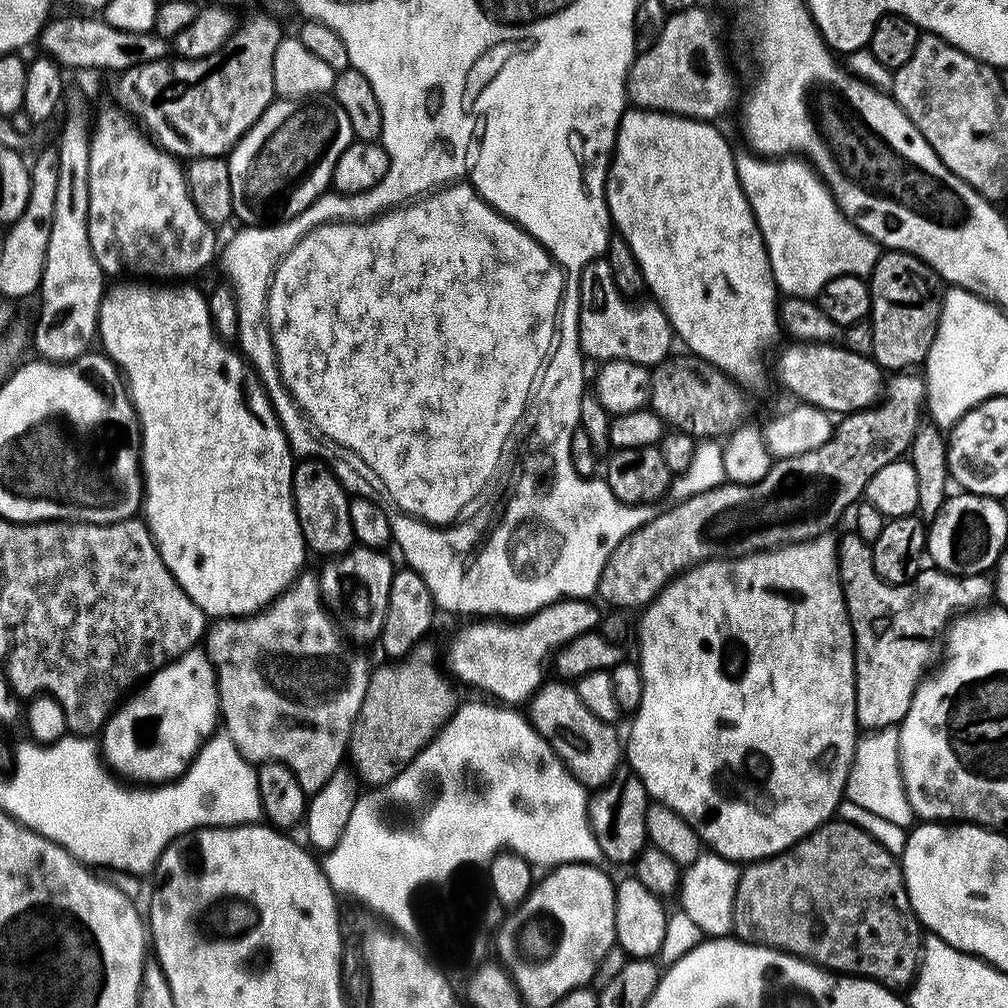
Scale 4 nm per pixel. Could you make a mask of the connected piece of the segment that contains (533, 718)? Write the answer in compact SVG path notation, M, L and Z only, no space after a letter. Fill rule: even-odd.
M556 682L560 684L541 683L532 695L527 705L527 719L530 721L533 730L540 735L545 742L552 747L552 751L560 757L560 763L571 772L574 779L580 781L585 789L595 790L604 787L613 776L616 775L622 764L622 736L615 732L613 725L600 720L586 708L579 697L577 689L568 682Z

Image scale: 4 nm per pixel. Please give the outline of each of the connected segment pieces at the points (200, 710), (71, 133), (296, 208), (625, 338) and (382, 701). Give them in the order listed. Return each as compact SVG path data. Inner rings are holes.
M194 647L163 668L157 668L143 681L142 687L144 689L141 692L133 691L109 716L99 737L98 747L105 764L113 773L133 785L171 782L188 769L189 763L200 753L201 746L217 731L220 695L216 685L216 665L212 663L207 651Z
M95 71L83 73L80 96L72 100L76 109L68 116L58 143L58 195L54 198L54 218L47 243L47 260L40 280L38 297L41 309L34 328L34 348L41 359L49 363L71 363L85 355L99 331L101 300L106 291L106 275L94 258L88 233L90 210L90 116L80 107L84 100L100 92L100 80Z
M283 98L273 99L272 105L262 114L262 118L258 118L258 122L254 122L254 126L249 132L242 137L232 149L227 157L229 174L230 174L230 194L232 195L232 215L236 220L244 226L263 226L266 224L280 224L284 220L294 218L302 210L310 207L315 200L320 199L329 191L332 183L332 175L334 174L334 166L338 162L338 158L342 158L342 154L350 145L354 143L354 137L350 130L350 118L346 118L346 110L342 110L342 106L338 106L335 100L331 98L309 98L307 100L285 100Z
M607 259L592 260L580 271L580 349L589 361L625 360L652 370L673 355L674 333L666 314L655 302L631 304L614 286Z
M424 647L412 648L398 663L384 662L388 664L378 667L375 665L369 673L366 696L356 715L350 741L350 760L356 763L354 768L361 781L364 779L368 784L382 783L383 785L385 782L395 780L404 771L406 765L411 763L411 760L432 740L434 733L445 723L446 718L451 716L458 707L456 692L452 689L453 681L443 680L439 676L440 668L436 665L435 650Z

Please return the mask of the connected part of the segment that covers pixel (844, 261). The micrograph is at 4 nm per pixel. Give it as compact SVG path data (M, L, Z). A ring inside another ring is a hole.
M755 154L736 156L738 182L752 207L754 218L760 227L764 245L770 258L770 270L777 289L784 296L819 297L822 286L830 278L839 276L867 277L881 254L876 241L870 239L862 230L855 228L845 218L836 199L820 179L815 168L805 167L805 172L796 172L788 176L789 161L784 158L765 158Z

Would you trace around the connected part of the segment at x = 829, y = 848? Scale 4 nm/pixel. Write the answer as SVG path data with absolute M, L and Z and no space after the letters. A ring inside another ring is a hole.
M837 818L777 856L753 860L741 871L733 902L732 932L747 943L777 948L837 974L877 980L893 990L907 989L920 967L922 925L907 896L901 861L858 825Z

